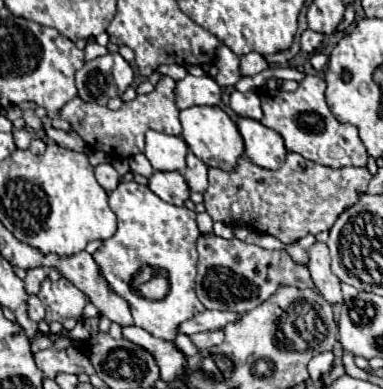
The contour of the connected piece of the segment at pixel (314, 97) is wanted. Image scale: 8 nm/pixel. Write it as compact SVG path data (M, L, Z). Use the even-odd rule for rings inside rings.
M307 76L295 92L285 90L265 90L261 94L263 118L261 124L273 128L281 134L285 148L297 152L303 158L325 164L325 166L365 166L367 152L357 136L357 128L341 124L329 110L325 100L325 80L319 76Z

